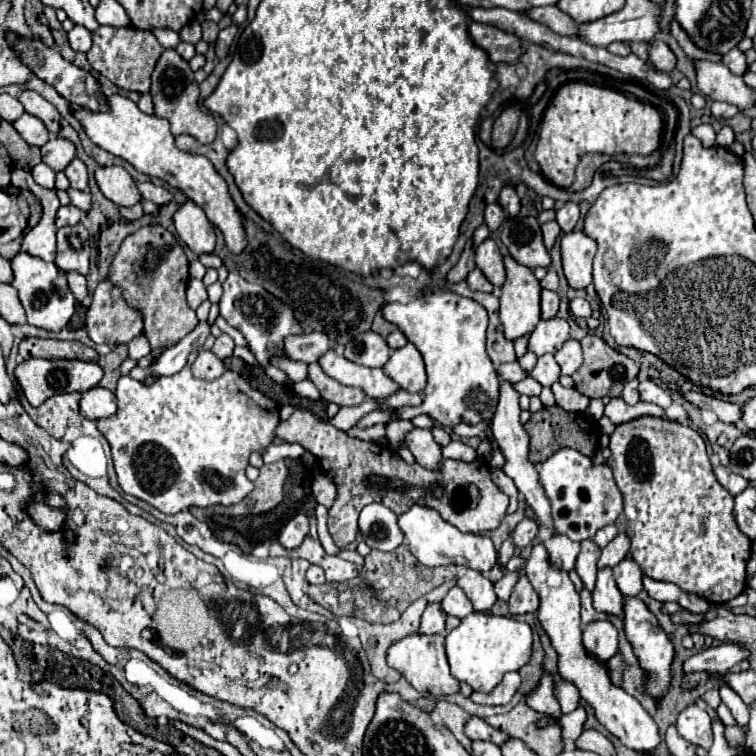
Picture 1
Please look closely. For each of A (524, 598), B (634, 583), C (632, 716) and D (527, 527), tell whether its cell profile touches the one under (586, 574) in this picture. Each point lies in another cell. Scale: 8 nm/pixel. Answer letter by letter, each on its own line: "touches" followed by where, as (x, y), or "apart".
A: apart
B: apart
C: touches (573, 584)
D: apart

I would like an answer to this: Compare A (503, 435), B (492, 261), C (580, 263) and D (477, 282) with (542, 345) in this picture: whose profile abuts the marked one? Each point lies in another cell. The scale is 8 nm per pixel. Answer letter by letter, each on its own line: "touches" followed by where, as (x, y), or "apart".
A: apart
B: apart
C: apart
D: apart

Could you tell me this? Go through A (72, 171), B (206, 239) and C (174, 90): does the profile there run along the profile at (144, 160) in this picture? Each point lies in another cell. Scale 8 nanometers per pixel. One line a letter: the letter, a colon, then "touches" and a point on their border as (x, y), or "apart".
A: apart
B: touches (203, 211)
C: touches (168, 123)

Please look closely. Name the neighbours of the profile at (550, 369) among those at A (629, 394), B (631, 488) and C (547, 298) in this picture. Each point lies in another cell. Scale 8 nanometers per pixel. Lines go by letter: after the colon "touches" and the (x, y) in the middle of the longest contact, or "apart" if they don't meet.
A: apart
B: apart
C: apart

